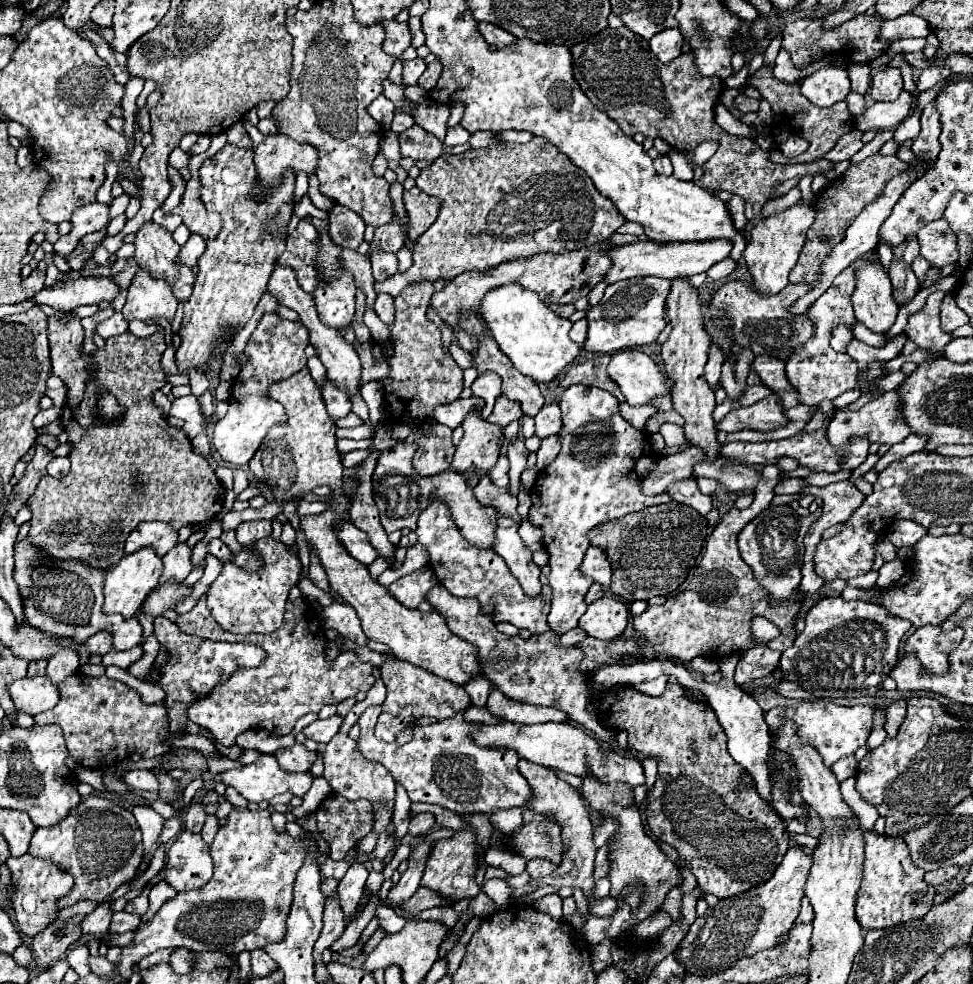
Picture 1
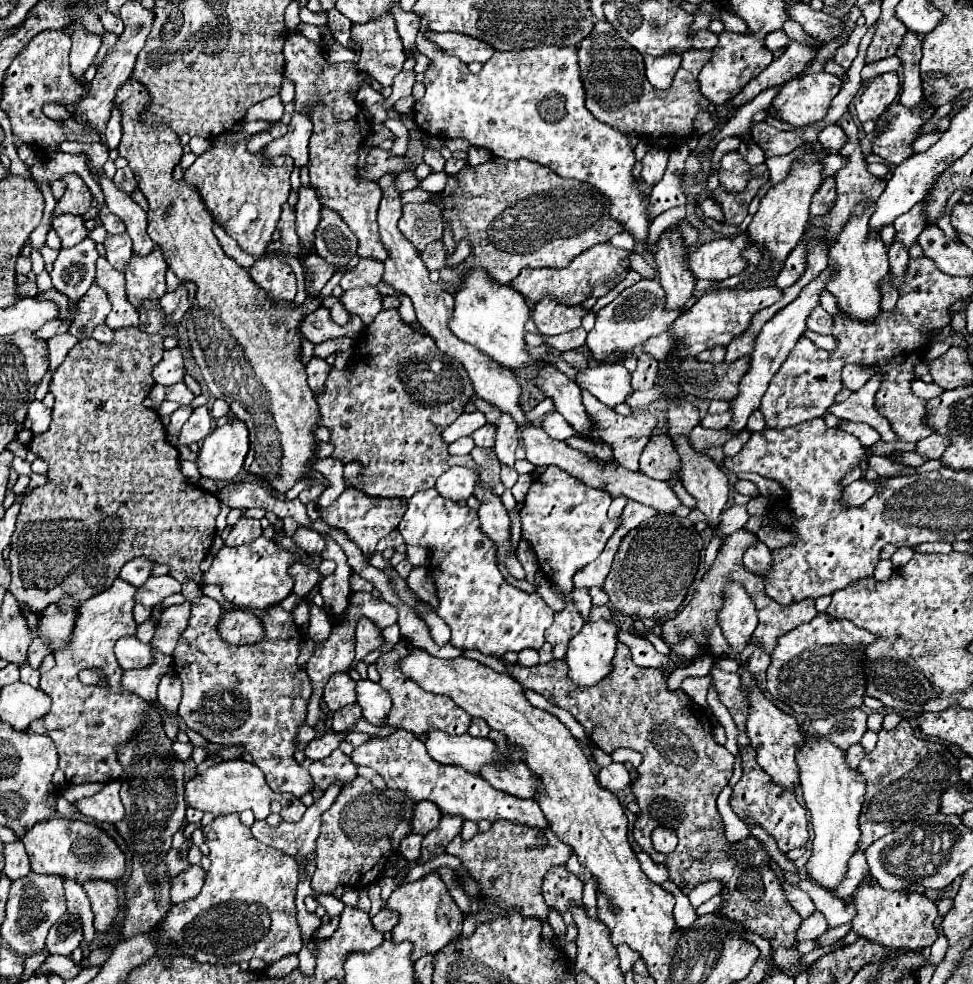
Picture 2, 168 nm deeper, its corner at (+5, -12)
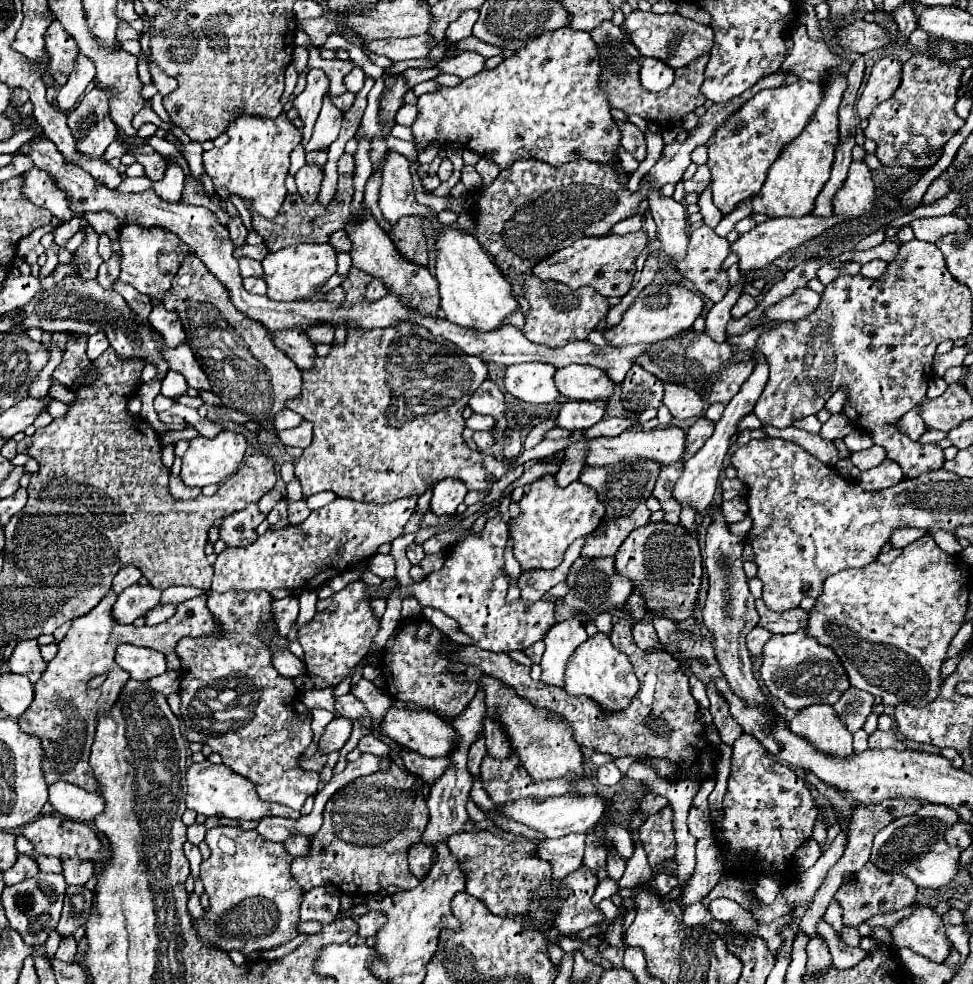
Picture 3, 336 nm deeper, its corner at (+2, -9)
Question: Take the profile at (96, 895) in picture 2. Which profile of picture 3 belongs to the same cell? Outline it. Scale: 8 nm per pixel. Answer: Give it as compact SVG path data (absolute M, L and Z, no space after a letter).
M61 858L61 862L63 862L63 876L67 884L85 886L87 880L95 876L93 862L83 862L79 858Z

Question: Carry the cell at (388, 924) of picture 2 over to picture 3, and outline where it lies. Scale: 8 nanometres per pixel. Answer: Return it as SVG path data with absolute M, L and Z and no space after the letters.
M367 912L359 918L359 938L369 938L375 936L377 930L385 924L385 914L381 912Z

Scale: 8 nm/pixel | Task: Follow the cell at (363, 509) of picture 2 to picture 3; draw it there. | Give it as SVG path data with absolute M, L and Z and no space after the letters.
M335 498L331 504L313 510L309 518L299 524L299 526L285 526L279 530L267 530L263 536L259 536L253 544L243 546L243 548L225 548L221 554L217 554L217 562L213 564L214 574L212 578L211 590L224 592L237 592L237 590L277 590L277 588L287 588L287 590L297 590L297 588L307 588L313 590L321 584L325 584L329 578L341 574L353 560L369 558L377 552L377 548L385 542L395 540L397 536L403 534L403 526L411 518L413 510L417 506L417 498L401 498L397 502L387 502L387 504L377 504L377 502L353 502L351 498Z

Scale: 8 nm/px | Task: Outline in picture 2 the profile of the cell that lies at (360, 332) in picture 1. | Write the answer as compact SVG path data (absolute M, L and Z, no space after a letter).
M329 295L321 300L321 305L329 308L330 315L336 323L344 325L349 321L350 314L338 298Z

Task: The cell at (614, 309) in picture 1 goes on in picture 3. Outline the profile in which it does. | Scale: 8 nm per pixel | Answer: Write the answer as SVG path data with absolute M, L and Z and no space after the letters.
M649 284L639 292L635 302L623 312L621 322L603 332L603 338L611 346L665 340L665 338L671 338L671 336L687 330L689 326L693 326L693 322L701 314L701 310L703 310L703 302L691 290L681 288L681 286L669 286L669 284Z

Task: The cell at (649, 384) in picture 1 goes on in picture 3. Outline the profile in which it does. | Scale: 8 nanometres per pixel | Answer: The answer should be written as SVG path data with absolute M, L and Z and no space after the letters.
M571 364L559 368L555 384L571 400L609 400L615 392L615 382L595 366Z

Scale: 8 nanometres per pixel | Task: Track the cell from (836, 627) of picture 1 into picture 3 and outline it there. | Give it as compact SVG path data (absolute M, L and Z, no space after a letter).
M805 630L771 636L763 648L761 678L773 696L797 712L813 704L833 706L851 684L845 670L841 668L841 660L835 658L833 650L829 650L829 646L821 646L815 638L809 638Z

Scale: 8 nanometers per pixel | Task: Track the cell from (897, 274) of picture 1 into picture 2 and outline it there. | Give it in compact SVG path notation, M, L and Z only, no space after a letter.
M896 239L896 241L892 243L890 251L888 251L888 257L890 257L890 271L892 271L892 275L894 275L892 283L894 283L894 287L898 287L898 285L902 285L902 273L904 273L904 269L906 269L906 263L908 263L908 259L910 259L910 253L908 253L906 245L902 245L902 241Z

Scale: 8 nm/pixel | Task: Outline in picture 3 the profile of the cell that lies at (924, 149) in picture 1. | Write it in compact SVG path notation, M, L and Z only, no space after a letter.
M905 2L903 8L895 10L895 16L893 16L893 18L895 18L897 26L899 26L899 34L901 34L901 38L907 40L907 38L911 36L911 32L917 28L917 20L915 20L915 14L913 14L909 2Z

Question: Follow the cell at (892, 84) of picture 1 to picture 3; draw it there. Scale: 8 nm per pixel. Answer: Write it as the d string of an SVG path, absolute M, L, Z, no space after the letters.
M885 56L875 62L869 82L857 100L859 118L869 118L873 110L893 96L901 82L901 62L895 56Z

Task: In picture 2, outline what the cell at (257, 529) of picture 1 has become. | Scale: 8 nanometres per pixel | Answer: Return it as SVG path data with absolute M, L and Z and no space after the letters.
M240 517L240 521L232 527L228 539L226 539L226 545L230 547L236 547L236 545L242 545L242 543L248 543L256 537L262 535L262 527L260 527L260 521L256 519L248 519L248 517Z

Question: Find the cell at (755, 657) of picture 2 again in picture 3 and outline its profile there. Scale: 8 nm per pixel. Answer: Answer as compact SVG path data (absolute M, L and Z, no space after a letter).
M755 626L749 634L747 634L747 648L753 656L761 656L761 650L765 646L765 642L771 638L773 634L769 634L769 630L761 628L761 626Z

